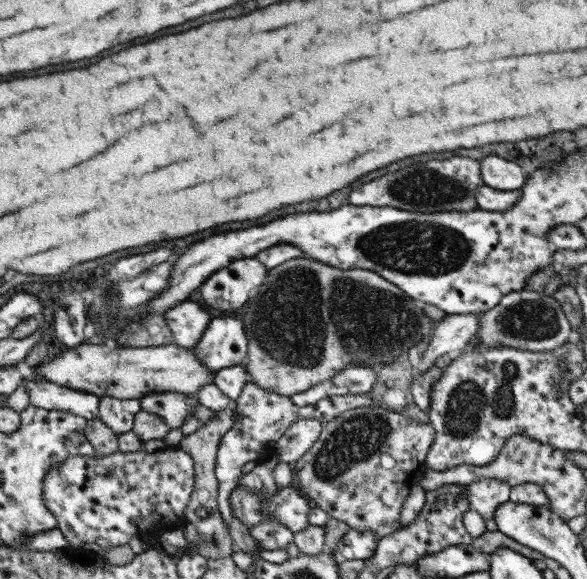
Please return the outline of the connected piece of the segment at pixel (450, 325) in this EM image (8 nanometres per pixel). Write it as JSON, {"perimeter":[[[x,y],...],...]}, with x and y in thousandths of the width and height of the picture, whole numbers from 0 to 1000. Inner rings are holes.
{"perimeter":[[[760,542],[741,556],[729,599],[712,625],[714,646],[739,630],[739,622],[767,606],[787,610],[804,591],[816,566],[813,542]]]}

